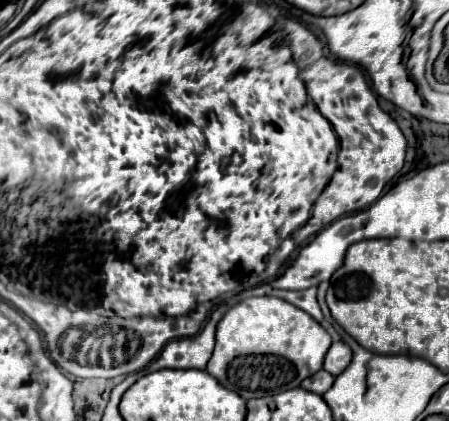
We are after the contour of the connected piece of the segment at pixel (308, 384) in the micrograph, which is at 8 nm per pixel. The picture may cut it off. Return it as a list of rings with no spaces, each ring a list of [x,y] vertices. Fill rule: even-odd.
[[[319,370],[319,372],[315,372],[311,378],[307,378],[307,380],[303,380],[301,382],[301,388],[305,388],[305,390],[309,390],[309,392],[315,392],[315,394],[325,394],[325,390],[333,384],[333,376],[331,374],[327,374],[325,370]]]

